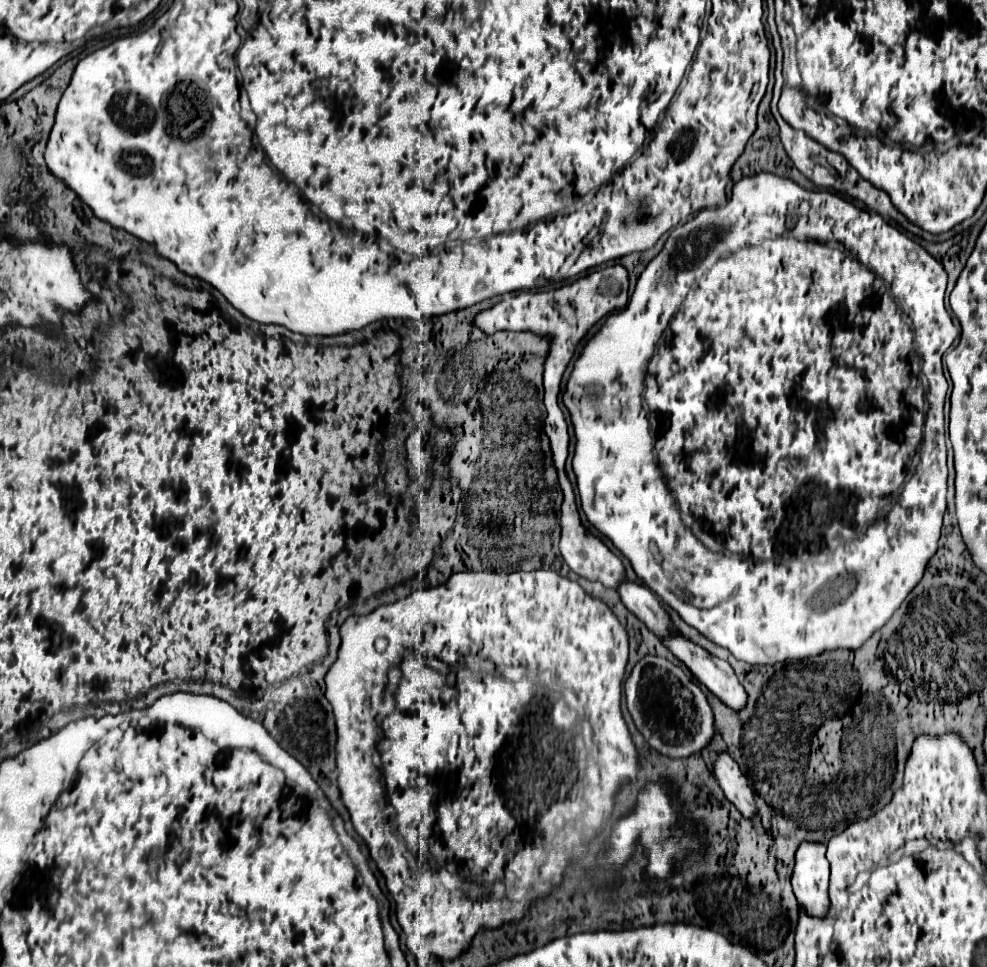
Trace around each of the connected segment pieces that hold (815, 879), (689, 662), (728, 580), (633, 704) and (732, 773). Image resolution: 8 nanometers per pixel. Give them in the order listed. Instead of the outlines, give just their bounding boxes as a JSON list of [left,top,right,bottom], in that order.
[[792,844,830,918],[662,634,748,712],[564,172,958,664],[624,656,714,758],[714,754,756,820]]

